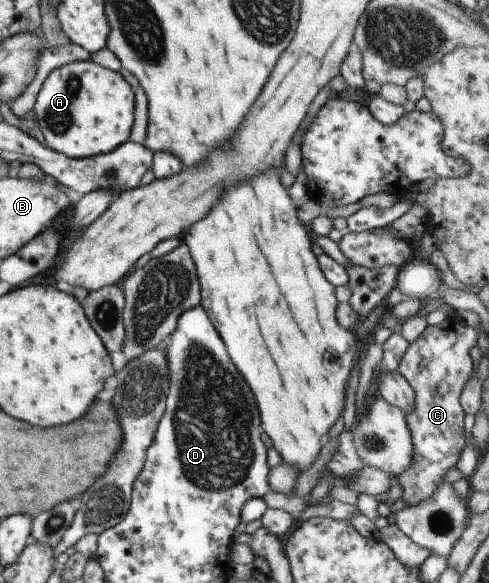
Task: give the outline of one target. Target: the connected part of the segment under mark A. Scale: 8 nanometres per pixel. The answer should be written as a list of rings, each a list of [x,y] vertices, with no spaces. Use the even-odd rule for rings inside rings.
[[[90,60],[52,69],[32,109],[46,148],[71,159],[113,151],[129,140],[133,125],[133,91],[110,69]]]

